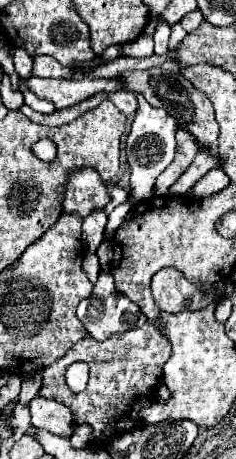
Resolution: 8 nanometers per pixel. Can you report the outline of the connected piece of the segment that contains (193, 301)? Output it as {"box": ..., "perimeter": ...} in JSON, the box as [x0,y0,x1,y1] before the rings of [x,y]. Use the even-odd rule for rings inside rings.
{"box":[151,269,213,311],"perimeter":[[[161,269],[151,279],[151,293],[161,311],[197,311],[213,301],[213,285],[195,285],[177,269]]]}

